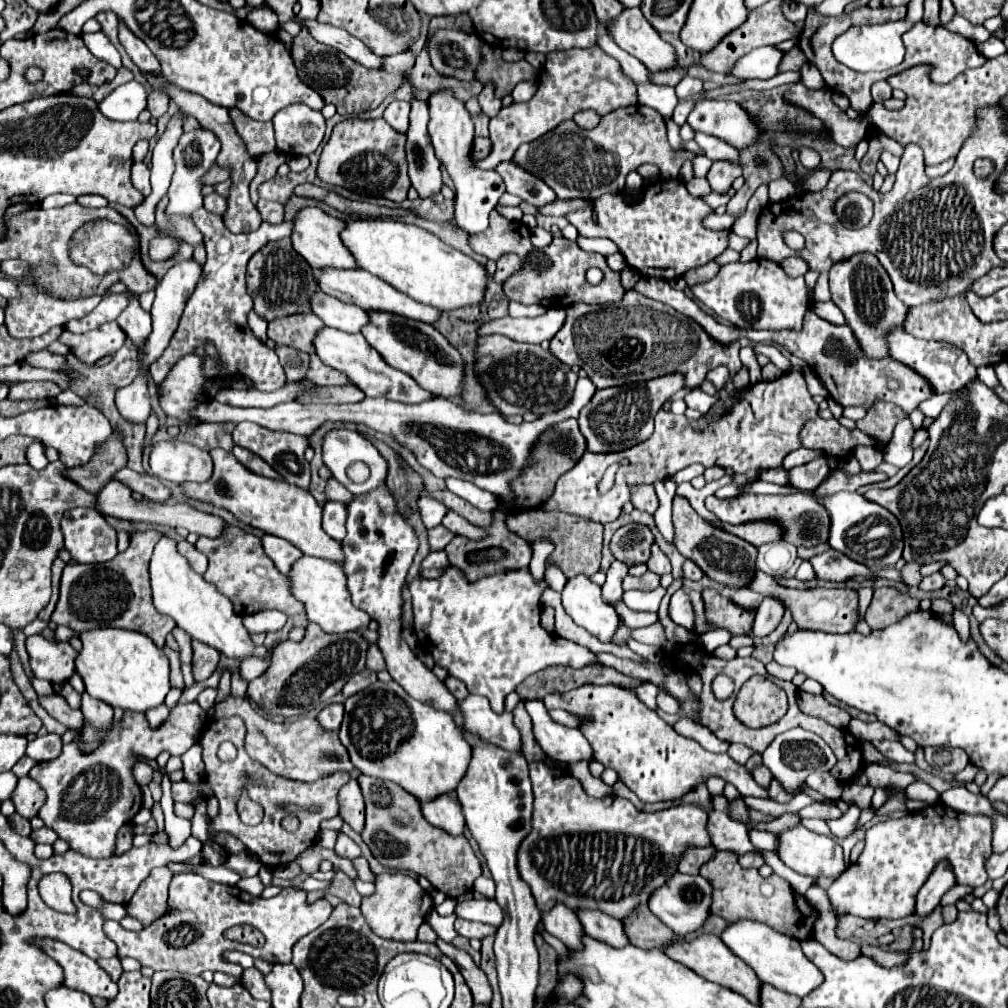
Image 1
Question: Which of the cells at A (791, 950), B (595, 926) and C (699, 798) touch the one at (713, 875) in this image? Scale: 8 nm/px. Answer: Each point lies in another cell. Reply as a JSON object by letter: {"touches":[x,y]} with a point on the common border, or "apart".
{"A":{"touches":[768,926]},"B":"apart","C":"apart"}

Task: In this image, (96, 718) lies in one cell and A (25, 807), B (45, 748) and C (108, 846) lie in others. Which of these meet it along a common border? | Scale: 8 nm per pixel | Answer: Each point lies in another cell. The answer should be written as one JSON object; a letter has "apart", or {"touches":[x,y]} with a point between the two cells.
{"A":"apart","B":"apart","C":{"touches":[101,730]}}

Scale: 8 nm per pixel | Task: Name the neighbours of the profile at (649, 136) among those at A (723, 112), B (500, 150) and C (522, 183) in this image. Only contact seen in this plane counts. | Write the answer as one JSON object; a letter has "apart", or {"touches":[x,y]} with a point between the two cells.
{"A":"apart","B":{"touches":[539,136]},"C":{"touches":[536,176]}}

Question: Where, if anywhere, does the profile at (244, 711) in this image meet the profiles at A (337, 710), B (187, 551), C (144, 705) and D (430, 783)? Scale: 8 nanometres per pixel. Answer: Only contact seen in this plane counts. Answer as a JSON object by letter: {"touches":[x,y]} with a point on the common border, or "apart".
{"A":{"touches":[322,725]},"B":"apart","C":"apart","D":{"touches":[347,753]}}

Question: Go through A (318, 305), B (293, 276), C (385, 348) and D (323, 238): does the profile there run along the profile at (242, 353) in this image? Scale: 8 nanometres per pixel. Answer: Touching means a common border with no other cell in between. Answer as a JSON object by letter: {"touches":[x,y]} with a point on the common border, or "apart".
{"A":"apart","B":{"touches":[247,264]},"C":"apart","D":{"touches":[292,228]}}

